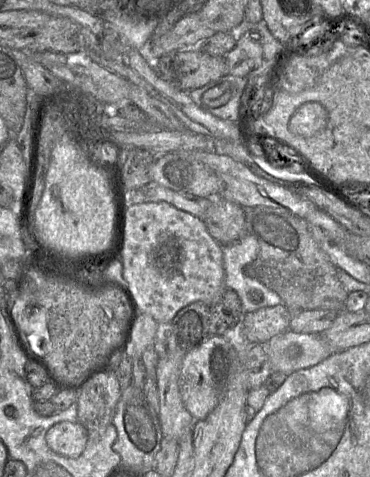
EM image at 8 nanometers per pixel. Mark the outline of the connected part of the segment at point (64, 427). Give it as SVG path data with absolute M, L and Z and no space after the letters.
M63 421L47 431L45 440L48 447L56 454L74 459L84 451L88 433L79 422Z

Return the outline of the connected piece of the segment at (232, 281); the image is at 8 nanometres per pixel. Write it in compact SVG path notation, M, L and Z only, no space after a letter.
M246 234L235 242L222 245L222 251L225 286L238 294L246 313L284 305L278 293L256 278L253 262L259 251L259 243L254 236Z

